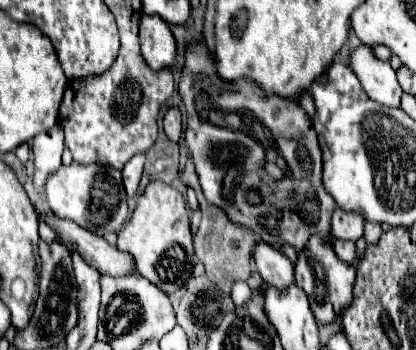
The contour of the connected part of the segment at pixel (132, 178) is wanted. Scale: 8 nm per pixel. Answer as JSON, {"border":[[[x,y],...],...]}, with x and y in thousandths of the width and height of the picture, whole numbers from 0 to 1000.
{"border":[[[325,440],[300,474],[296,474],[296,531],[310,560],[325,560],[329,526],[344,497],[344,469],[349,469],[349,440]]]}

